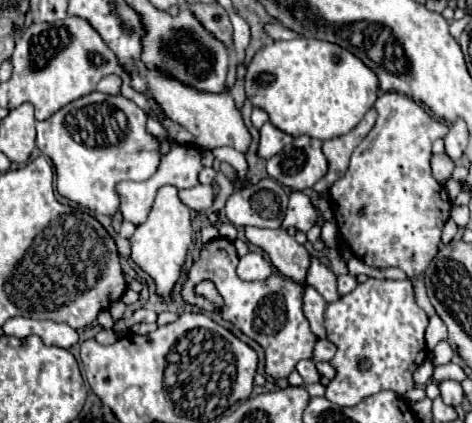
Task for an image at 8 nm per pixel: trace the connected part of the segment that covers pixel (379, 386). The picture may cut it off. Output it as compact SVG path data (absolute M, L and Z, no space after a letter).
M367 278L367 282L359 284L347 296L341 296L337 302L327 304L325 328L327 328L327 340L331 340L337 346L337 354L331 360L331 364L337 370L337 376L327 386L325 398L329 398L339 406L355 406L363 398L373 396L381 390L393 390L403 396L407 390L415 386L413 370L427 358L427 346L425 346L427 322L429 318L417 304L411 280L395 282L395 280Z

